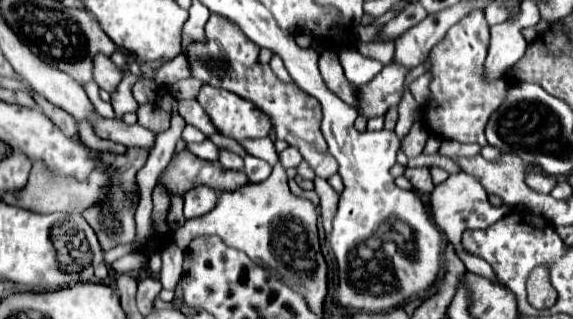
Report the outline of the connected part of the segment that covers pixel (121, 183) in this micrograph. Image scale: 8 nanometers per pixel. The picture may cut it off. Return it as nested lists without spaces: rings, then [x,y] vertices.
[[[126,148],[124,154],[96,152],[98,160],[108,166],[106,172],[110,174],[110,186],[106,190],[106,196],[98,204],[94,204],[92,208],[86,208],[82,212],[82,216],[94,228],[94,232],[98,236],[98,242],[100,242],[100,246],[102,246],[104,252],[108,252],[110,248],[114,248],[118,244],[134,244],[134,250],[132,252],[138,252],[138,254],[144,254],[144,256],[152,256],[152,254],[156,254],[156,252],[160,252],[162,248],[168,246],[164,242],[170,242],[166,234],[158,234],[156,226],[154,226],[154,236],[150,236],[150,238],[146,238],[142,242],[136,240],[134,212],[136,212],[136,206],[138,204],[132,204],[132,202],[136,202],[132,192],[138,192],[138,190],[134,190],[134,188],[138,188],[138,184],[136,184],[136,172],[146,164],[148,154],[150,154],[150,148]]]

